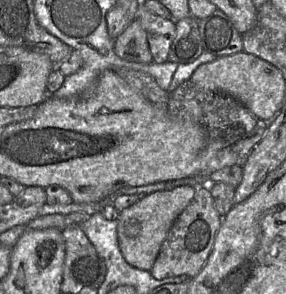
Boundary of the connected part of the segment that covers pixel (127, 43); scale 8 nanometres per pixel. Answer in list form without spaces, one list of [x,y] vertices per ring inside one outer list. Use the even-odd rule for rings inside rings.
[[[137,19],[116,38],[114,51],[118,57],[126,61],[145,64],[153,62],[147,33]]]

